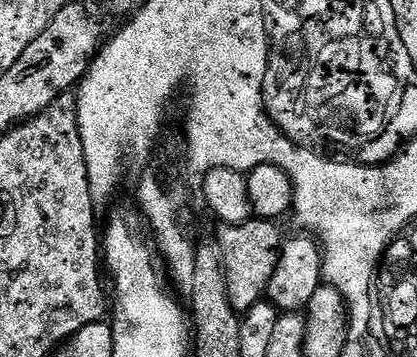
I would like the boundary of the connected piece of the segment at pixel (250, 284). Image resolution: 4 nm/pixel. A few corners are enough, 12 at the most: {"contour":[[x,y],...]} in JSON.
{"contour":[[251,219],[220,231],[231,303],[244,315],[268,294],[282,226]]}

